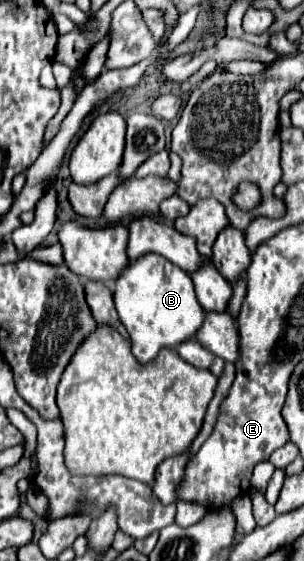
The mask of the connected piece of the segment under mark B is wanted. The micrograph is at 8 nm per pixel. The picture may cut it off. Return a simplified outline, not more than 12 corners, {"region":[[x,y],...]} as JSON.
{"region":[[158,254],[128,262],[114,306],[140,364],[204,322],[190,276]]}

